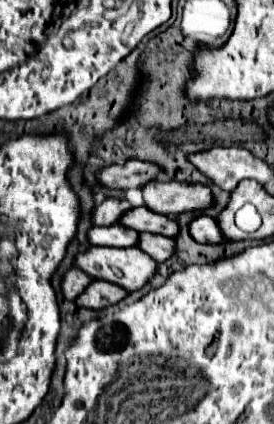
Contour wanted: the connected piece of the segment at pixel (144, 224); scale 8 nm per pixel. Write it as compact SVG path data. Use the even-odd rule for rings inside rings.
M146 206L132 208L132 210L124 212L120 224L128 226L136 232L152 232L152 234L162 234L168 238L174 238L178 234L178 224L174 218L156 214L156 212L148 210Z

